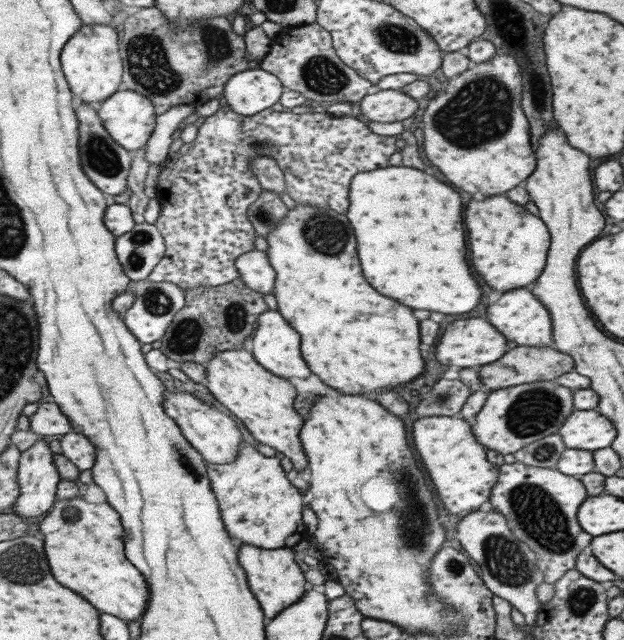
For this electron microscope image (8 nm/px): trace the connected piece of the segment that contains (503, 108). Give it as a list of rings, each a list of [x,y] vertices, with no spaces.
[[[503,53],[502,55],[495,54],[492,59],[484,61],[482,63],[471,64],[466,71],[458,74],[456,77],[449,78],[444,91],[436,93],[433,99],[430,99],[424,113],[422,115],[421,128],[418,131],[420,138],[420,148],[424,149],[424,155],[432,163],[438,167],[438,171],[456,187],[460,187],[462,191],[466,193],[482,193],[482,195],[500,195],[500,193],[506,193],[509,189],[516,187],[521,181],[525,179],[534,171],[535,168],[535,155],[530,149],[530,135],[528,135],[528,123],[522,115],[522,109],[520,109],[520,81],[521,73],[516,60],[509,55],[509,53]]]

